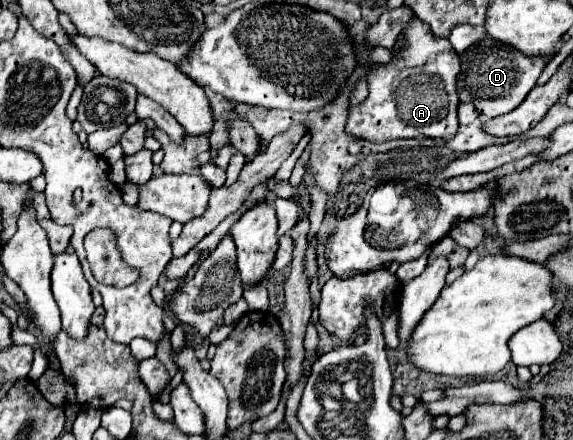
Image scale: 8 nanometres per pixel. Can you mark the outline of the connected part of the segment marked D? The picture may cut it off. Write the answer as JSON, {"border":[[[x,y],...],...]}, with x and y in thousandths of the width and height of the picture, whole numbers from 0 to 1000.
{"border":[[[855,84],[813,111],[803,134],[806,134],[806,166],[799,175],[803,230],[824,230],[834,257],[855,270],[904,243],[925,211],[925,202],[935,193],[935,180],[953,148],[946,130],[918,130],[894,111],[890,102],[880,102]]]}

